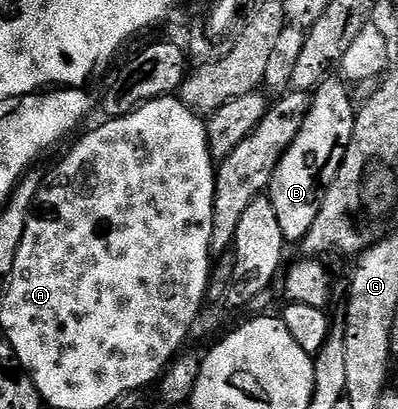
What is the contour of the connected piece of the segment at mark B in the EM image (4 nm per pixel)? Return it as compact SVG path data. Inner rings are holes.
M327 80L313 91L304 122L292 144L279 158L268 183L268 197L276 212L276 220L280 220L280 232L290 244L301 243L312 228L312 220L316 220L326 189L332 180L336 180L336 172L340 172L344 152L352 140L356 110L350 107L345 88L334 81Z

